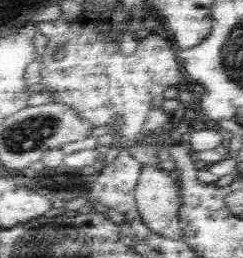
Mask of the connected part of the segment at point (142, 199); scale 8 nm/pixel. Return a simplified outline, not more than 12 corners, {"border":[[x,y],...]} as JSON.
{"border":[[144,166],[136,208],[161,239],[182,239],[173,172]]}

